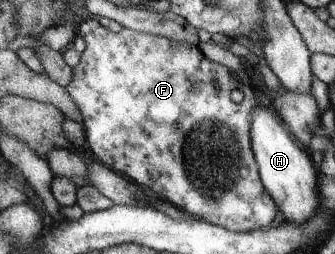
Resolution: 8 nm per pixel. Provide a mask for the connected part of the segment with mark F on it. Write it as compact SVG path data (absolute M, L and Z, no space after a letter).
M88 19L78 24L78 34L86 41L86 48L81 52L80 62L75 66L75 75L72 76L72 84L68 84L67 90L74 104L82 112L82 124L88 144L87 153L96 158L114 172L120 173L138 187L152 191L158 198L166 198L168 204L186 214L192 214L197 219L208 221L212 225L222 226L234 232L250 232L262 227L275 225L274 218L278 218L279 208L275 200L266 194L262 177L259 175L258 161L251 146L251 122L252 108L256 106L256 98L251 87L238 82L231 70L216 62L210 62L200 50L199 46L190 46L184 41L174 41L168 37L159 37L128 28L123 28L114 33L102 26L98 20Z

